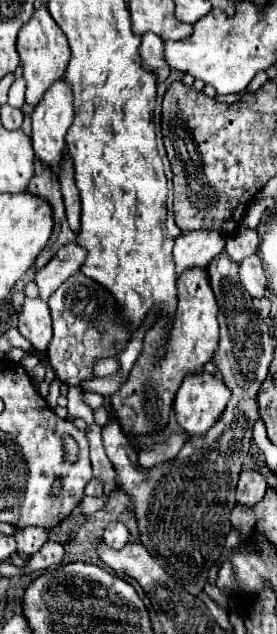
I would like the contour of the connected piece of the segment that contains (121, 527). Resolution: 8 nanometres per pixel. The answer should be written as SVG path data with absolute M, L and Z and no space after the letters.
M113 520L113 522L107 524L107 528L103 532L103 540L107 542L107 546L119 550L129 542L129 530L127 530L127 526L123 522Z

